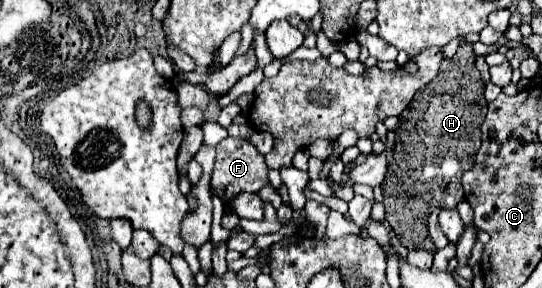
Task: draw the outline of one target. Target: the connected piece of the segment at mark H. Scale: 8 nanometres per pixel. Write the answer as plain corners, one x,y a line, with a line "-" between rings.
462,44
456,52
454,58
444,58
442,60
442,66
440,66
440,72
436,76
436,80
432,80
428,86
424,86
420,92
416,92
414,100
408,104
408,108
400,114
400,126
396,128
396,152
394,152
394,158
388,162
388,172
386,172
386,178
384,178
384,184
382,184
382,190
384,190
384,204
386,204
386,220
390,222
394,234
398,236
398,240
406,246
406,248
428,248
430,252
434,252
432,248
432,240
430,240
430,234
428,234
428,216
430,212
440,206
440,208
456,208
462,200
464,200
464,190
462,190
462,174
468,172
472,166
474,166
474,160
476,160
476,152
480,148
480,126
484,122
484,116
486,116
486,98
484,98
484,82
480,78
480,72
476,70
474,66
474,52
472,52
472,46
470,44

